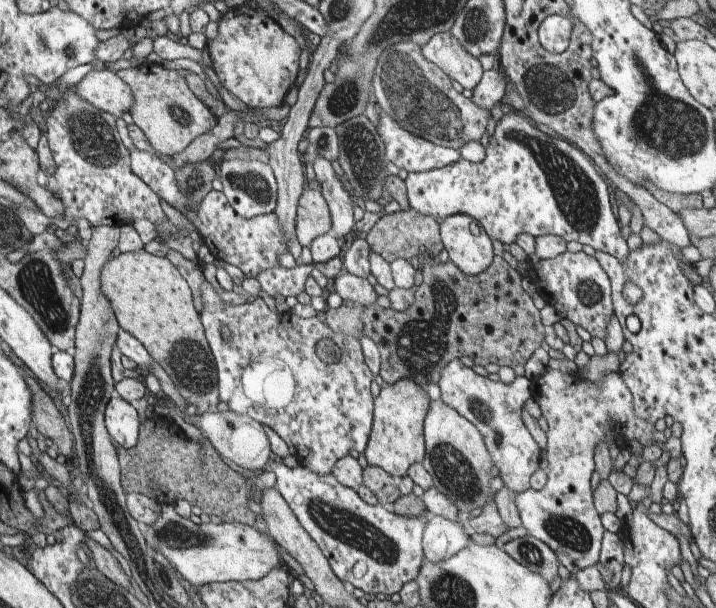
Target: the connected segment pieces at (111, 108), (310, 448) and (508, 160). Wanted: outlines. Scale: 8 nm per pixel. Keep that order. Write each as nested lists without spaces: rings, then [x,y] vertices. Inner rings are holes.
[[[98,67],[84,76],[74,90],[89,103],[111,115],[121,117],[135,104],[131,86],[118,74]]]
[[[208,281],[201,287],[203,298],[202,326],[210,345],[217,369],[219,397],[224,407],[241,415],[250,415],[260,424],[269,426],[290,446],[297,448],[300,464],[310,467],[318,474],[327,475],[333,472],[336,464],[354,449],[365,452],[369,442],[372,424],[372,372],[356,334],[344,336],[344,354],[330,365],[323,362],[316,354],[316,344],[324,338],[333,340],[338,347],[342,344],[340,332],[334,334],[324,322],[312,317],[303,319],[290,310],[275,314],[261,298],[252,298],[243,305],[226,304],[215,288]],[[222,326],[229,326],[232,338],[226,342],[222,338]]]
[[[506,109],[485,148],[484,160],[473,163],[460,159],[441,169],[408,173],[405,187],[410,208],[439,221],[455,214],[471,216],[481,223],[490,238],[502,244],[516,242],[518,234],[522,233],[533,237],[558,235],[566,242],[576,240],[625,261],[631,250],[620,234],[619,221],[610,205],[610,182],[595,164],[581,148],[576,148],[570,141],[552,137],[546,129],[533,124],[522,112]]]

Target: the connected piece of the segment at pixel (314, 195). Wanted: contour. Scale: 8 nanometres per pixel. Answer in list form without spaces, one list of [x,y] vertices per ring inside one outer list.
[[[306,185],[297,206],[296,240],[309,247],[316,237],[332,233],[331,226],[331,214],[324,195]]]

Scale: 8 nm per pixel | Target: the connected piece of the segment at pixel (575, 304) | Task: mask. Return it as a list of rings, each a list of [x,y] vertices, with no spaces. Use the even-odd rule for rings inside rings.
[[[566,250],[556,258],[540,259],[539,264],[533,267],[533,278],[540,285],[547,304],[552,305],[561,318],[568,318],[576,327],[582,327],[592,337],[603,340],[614,312],[611,280],[601,263],[584,251],[572,253]]]

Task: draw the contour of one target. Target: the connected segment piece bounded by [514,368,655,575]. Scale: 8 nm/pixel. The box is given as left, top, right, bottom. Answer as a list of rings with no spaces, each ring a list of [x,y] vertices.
[[[548,368],[543,375],[533,378],[533,398],[538,402],[542,415],[546,418],[549,430],[547,432],[547,452],[549,462],[546,486],[535,491],[532,488],[514,496],[523,526],[528,534],[547,544],[557,559],[572,575],[578,571],[595,565],[600,558],[604,529],[600,521],[600,514],[592,502],[592,486],[590,476],[594,472],[594,448],[605,441],[606,430],[610,429],[617,444],[628,442],[630,439],[640,441],[643,446],[652,444],[654,422],[649,423],[639,419],[634,412],[633,396],[619,372],[606,374],[602,384],[594,384],[581,376],[575,370],[559,371]]]

